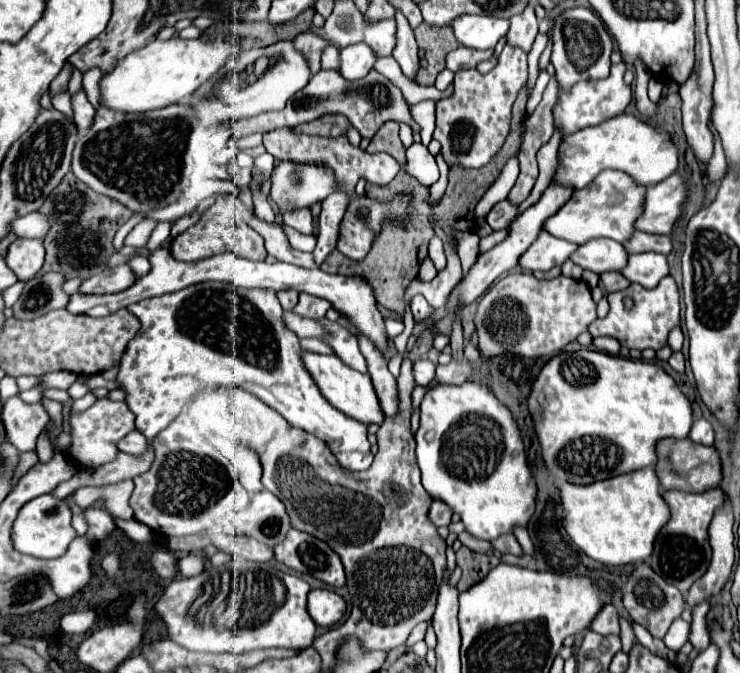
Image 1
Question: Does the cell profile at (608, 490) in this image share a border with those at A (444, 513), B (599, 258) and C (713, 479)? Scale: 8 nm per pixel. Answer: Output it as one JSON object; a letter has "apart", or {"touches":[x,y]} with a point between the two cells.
{"A":"apart","B":"apart","C":{"touches":[658,479]}}

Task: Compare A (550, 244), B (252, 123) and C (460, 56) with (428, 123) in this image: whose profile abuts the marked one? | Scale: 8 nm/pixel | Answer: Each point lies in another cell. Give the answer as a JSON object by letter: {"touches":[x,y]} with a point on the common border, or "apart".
{"A":"apart","B":{"touches":[413,118]},"C":"apart"}

